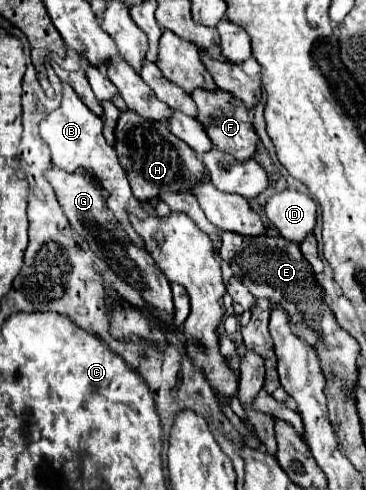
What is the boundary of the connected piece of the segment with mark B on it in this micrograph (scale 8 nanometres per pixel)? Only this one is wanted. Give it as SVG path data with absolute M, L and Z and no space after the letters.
M63 83L63 99L61 99L61 105L57 109L53 109L39 125L39 135L41 139L49 145L51 149L51 161L65 169L65 171L75 171L77 167L83 167L87 169L87 173L91 173L93 177L97 177L97 181L101 183L103 189L109 191L109 197L107 197L107 205L109 209L113 211L113 215L117 217L117 221L121 223L121 227L127 231L127 235L131 235L131 239L143 247L143 241L139 241L139 235L131 229L131 223L127 219L127 213L135 213L137 217L147 217L147 213L143 211L141 203L133 197L131 193L131 187L129 187L129 181L127 181L127 175L123 171L123 167L119 165L119 159L117 159L117 153L115 149L105 141L103 133L101 133L101 127L103 127L103 121L101 117L97 117L79 97L77 93L71 89L69 83Z

